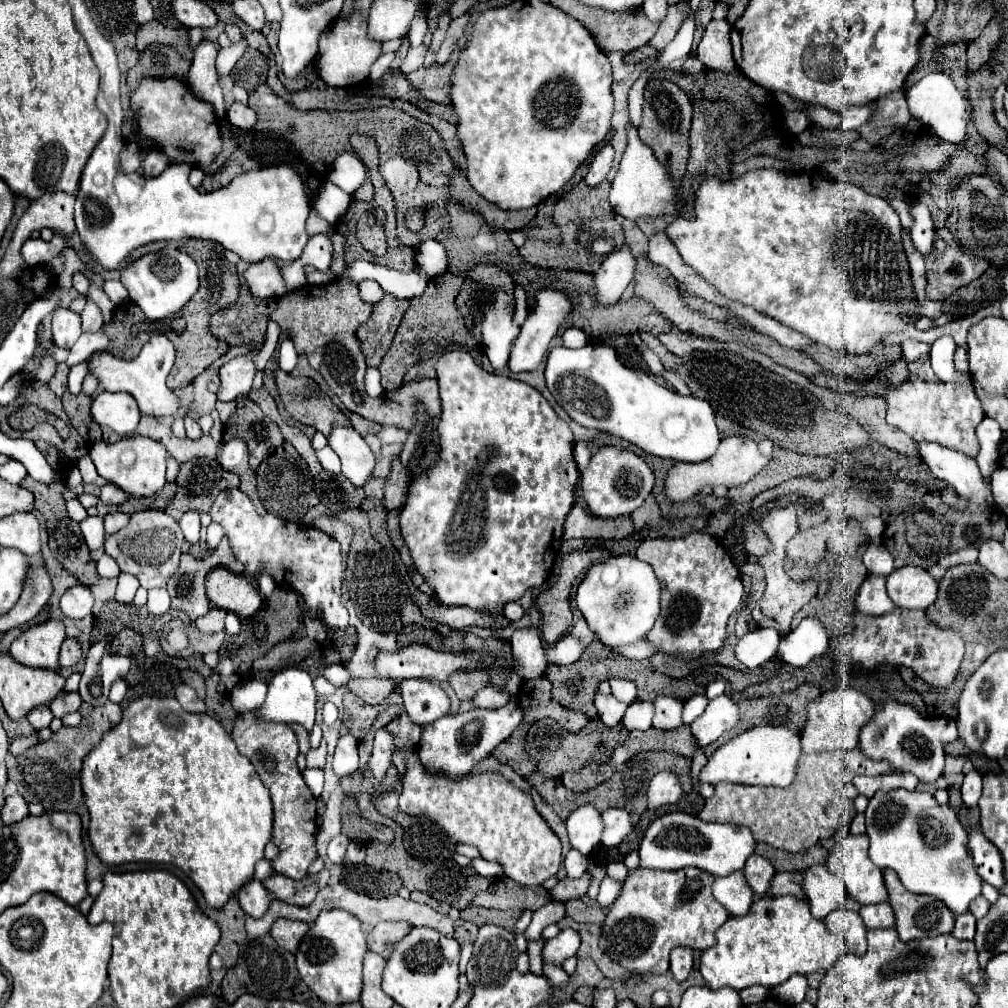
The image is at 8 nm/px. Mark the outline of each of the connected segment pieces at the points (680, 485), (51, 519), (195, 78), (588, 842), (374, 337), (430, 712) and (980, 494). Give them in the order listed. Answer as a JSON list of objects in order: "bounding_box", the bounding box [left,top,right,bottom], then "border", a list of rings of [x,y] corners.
[{"bounding_box":[664,436,766,504],"border":[[[728,436],[720,442],[718,452],[708,458],[706,462],[690,464],[690,462],[674,462],[664,478],[664,494],[674,504],[690,502],[694,496],[698,496],[704,488],[716,488],[716,486],[742,486],[748,480],[752,480],[764,466],[766,458],[758,452],[758,446],[754,440],[748,440],[744,436]]]},{"bounding_box":[22,478,100,586],"border":[[[28,478],[26,482],[22,482],[22,486],[26,486],[34,496],[36,496],[36,510],[46,518],[46,526],[48,526],[48,534],[50,534],[50,550],[54,552],[56,560],[62,564],[64,570],[68,570],[72,576],[76,576],[84,586],[92,586],[96,584],[96,580],[100,578],[96,572],[96,562],[90,556],[90,550],[84,542],[84,538],[80,536],[80,526],[78,522],[70,520],[66,514],[66,506],[64,506],[64,484],[56,482],[52,486],[46,486],[42,482],[34,482],[32,478]]]},{"bounding_box":[188,40,226,118],"border":[[[200,40],[194,48],[194,62],[188,72],[188,82],[194,94],[198,98],[214,104],[216,116],[222,118],[226,114],[222,104],[222,88],[220,78],[216,72],[216,56],[218,56],[218,44],[212,40]]]},{"bounding_box":[566,804,602,856],"border":[[[586,804],[586,806],[580,806],[578,810],[574,810],[568,816],[566,826],[568,826],[570,844],[578,852],[588,856],[600,844],[602,814],[592,804]]]},{"bounding_box":[358,294,410,366],"border":[[[384,294],[384,298],[374,306],[370,316],[370,324],[366,322],[368,330],[358,330],[362,342],[362,354],[366,356],[368,366],[378,366],[382,356],[388,352],[396,328],[408,310],[410,300],[396,298],[392,294]]]},{"bounding_box":[398,680,450,724],"border":[[[400,680],[398,682],[404,708],[416,724],[432,724],[450,714],[446,692],[432,680]]]},{"bounding_box":[916,442,994,508],"border":[[[918,442],[916,446],[920,450],[922,462],[928,464],[936,478],[952,486],[960,498],[982,504],[982,508],[986,508],[986,504],[994,504],[992,488],[982,484],[982,474],[974,458],[962,456],[960,452],[944,448],[936,442]]]}]

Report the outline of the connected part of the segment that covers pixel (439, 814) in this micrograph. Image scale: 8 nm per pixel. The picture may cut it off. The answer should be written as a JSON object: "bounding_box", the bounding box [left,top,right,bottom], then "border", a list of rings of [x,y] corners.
{"bounding_box":[402,750,560,886],"border":[[[418,750],[406,756],[402,812],[408,816],[426,816],[438,824],[456,844],[468,844],[480,850],[488,862],[502,866],[502,876],[522,886],[542,886],[560,868],[560,838],[536,810],[534,796],[514,786],[500,772],[466,774],[464,778],[442,776],[420,764]]]}

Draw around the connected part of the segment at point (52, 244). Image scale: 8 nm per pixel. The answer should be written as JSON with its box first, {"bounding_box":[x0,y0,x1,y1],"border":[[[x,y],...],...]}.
{"bounding_box":[22,234,72,266],"border":[[[54,234],[54,238],[50,242],[44,242],[44,240],[34,240],[34,238],[28,238],[24,244],[22,244],[22,258],[28,266],[36,266],[36,264],[46,264],[50,262],[52,258],[58,256],[58,252],[64,248],[64,246],[72,246],[70,238],[64,238],[60,234]]]}

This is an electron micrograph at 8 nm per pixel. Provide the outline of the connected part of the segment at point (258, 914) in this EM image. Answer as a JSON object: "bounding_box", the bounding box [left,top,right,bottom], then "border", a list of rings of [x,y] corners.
{"bounding_box":[236,880,272,918],"border":[[[258,880],[248,882],[248,884],[238,892],[236,898],[238,898],[242,910],[244,910],[248,916],[252,916],[252,918],[262,918],[262,916],[268,912],[270,900],[272,900],[272,896],[270,896],[270,892],[266,890],[266,886],[264,886],[262,882],[258,882]]]}

